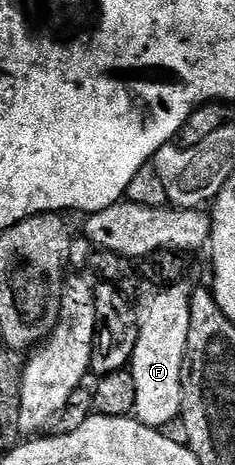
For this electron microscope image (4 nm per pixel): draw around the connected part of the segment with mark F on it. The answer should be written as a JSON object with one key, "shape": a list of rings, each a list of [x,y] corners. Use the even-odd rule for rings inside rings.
{"shape":[[[180,281],[164,286],[147,303],[147,308],[138,316],[139,336],[135,352],[129,364],[133,377],[133,385],[137,385],[137,401],[133,412],[134,418],[147,427],[156,429],[166,428],[166,423],[171,423],[180,418],[183,410],[183,377],[187,361],[187,341],[189,331],[189,313],[191,307],[192,284]]]}

